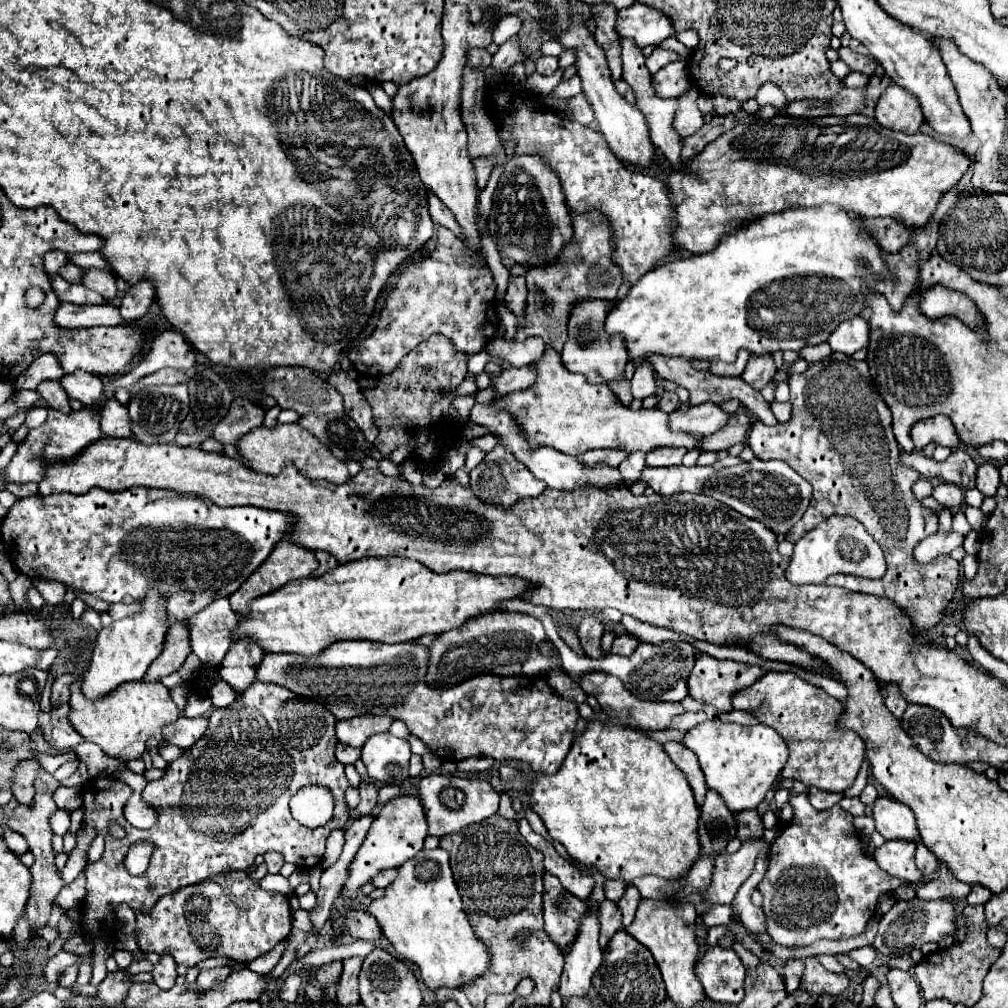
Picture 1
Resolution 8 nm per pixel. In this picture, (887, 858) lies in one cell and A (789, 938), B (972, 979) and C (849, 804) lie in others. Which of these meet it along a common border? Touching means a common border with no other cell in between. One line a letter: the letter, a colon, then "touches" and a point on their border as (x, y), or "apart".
A: touches (888, 872)
B: apart
C: apart

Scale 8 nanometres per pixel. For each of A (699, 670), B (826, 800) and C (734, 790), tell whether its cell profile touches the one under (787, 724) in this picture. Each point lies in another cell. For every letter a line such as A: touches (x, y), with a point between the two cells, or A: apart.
A: touches (743, 688)
B: touches (825, 790)
C: touches (782, 740)

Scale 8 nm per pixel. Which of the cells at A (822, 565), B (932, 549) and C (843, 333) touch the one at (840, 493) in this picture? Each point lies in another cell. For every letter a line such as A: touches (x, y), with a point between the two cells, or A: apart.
A: touches (866, 532)
B: touches (917, 544)
C: touches (841, 354)

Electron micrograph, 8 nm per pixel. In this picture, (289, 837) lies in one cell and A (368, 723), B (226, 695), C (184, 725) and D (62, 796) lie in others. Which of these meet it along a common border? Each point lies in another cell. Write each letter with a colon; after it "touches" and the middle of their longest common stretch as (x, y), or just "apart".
A: touches (335, 731)
B: touches (229, 704)
C: touches (200, 737)
D: touches (82, 797)

